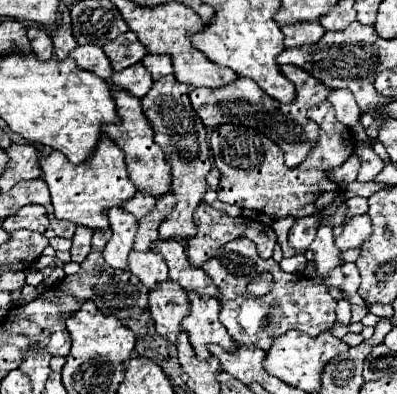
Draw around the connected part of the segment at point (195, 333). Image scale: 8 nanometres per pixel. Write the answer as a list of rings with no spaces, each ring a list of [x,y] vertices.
[[[188,293],[190,299],[190,315],[182,319],[182,329],[188,333],[190,343],[198,355],[198,359],[208,357],[208,343],[222,345],[226,349],[234,349],[234,341],[230,339],[226,327],[218,321],[220,301],[216,297]]]

